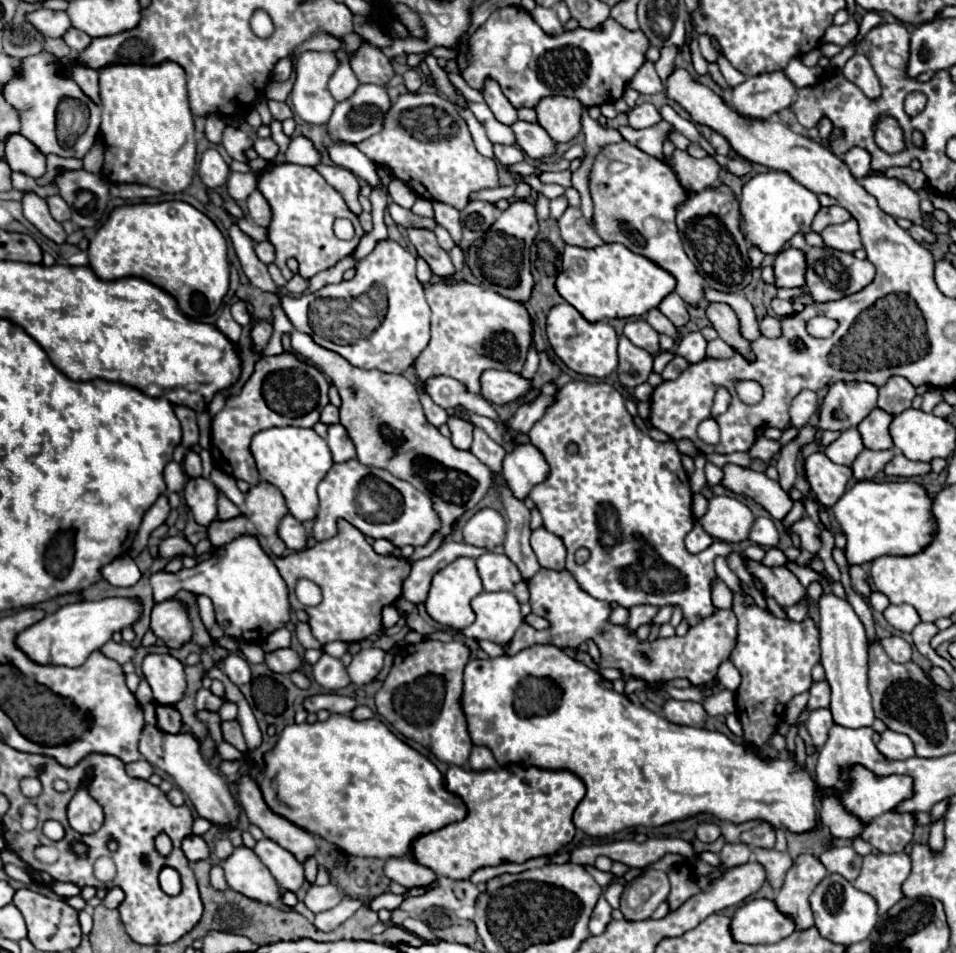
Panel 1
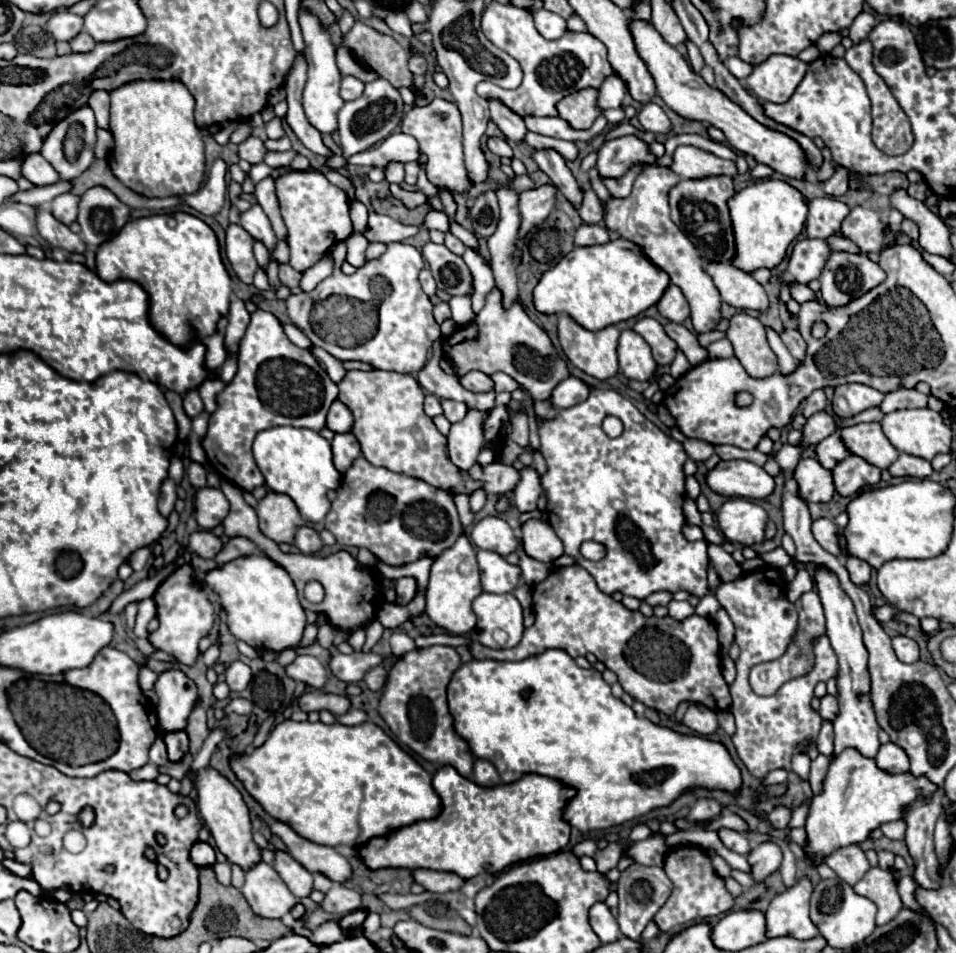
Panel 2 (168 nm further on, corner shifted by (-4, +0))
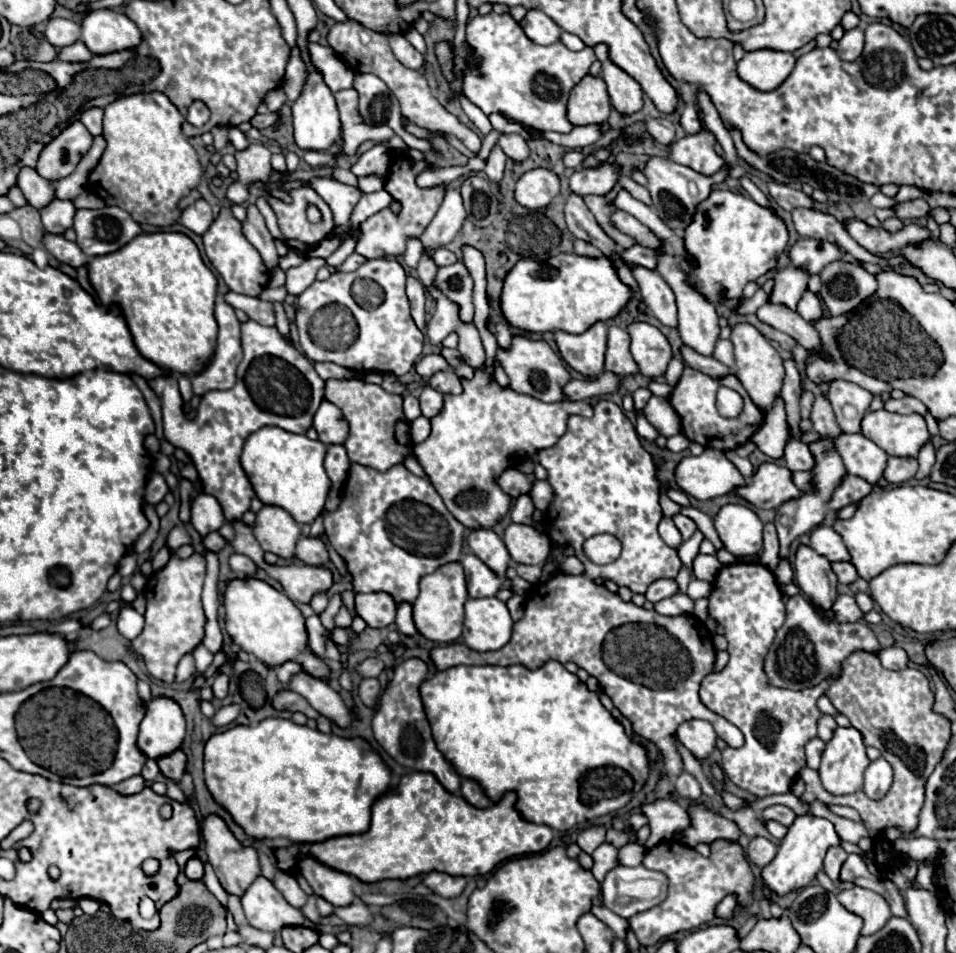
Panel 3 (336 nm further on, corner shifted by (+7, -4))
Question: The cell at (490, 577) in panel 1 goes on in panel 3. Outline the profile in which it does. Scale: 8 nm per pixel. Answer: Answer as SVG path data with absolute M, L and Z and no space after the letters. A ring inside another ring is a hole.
M465 554L461 558L461 564L465 568L467 590L471 598L495 596L501 590L503 586L501 578L487 564L483 564L475 554Z

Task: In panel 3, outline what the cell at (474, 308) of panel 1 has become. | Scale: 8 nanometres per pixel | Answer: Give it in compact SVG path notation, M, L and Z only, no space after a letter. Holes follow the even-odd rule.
M513 336L509 348L497 348L497 362L509 376L509 386L519 394L529 394L541 402L565 400L563 386L571 378L563 360L551 350L545 340L529 340L527 336Z

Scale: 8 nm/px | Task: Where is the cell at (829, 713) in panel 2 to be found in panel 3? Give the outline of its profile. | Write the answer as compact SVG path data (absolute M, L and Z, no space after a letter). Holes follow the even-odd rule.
M823 714L821 718L819 718L819 722L817 722L817 736L821 738L821 740L825 740L825 742L829 742L829 736L833 734L833 728L837 728L837 724L835 724L835 720L833 720L833 716L829 716L829 714Z

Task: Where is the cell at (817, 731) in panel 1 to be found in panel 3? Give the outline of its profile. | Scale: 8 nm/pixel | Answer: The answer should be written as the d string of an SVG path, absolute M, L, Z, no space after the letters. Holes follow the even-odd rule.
M813 738L807 742L805 746L805 754L807 754L807 766L809 768L819 768L819 762L821 762L821 752L825 748L825 742L821 738Z

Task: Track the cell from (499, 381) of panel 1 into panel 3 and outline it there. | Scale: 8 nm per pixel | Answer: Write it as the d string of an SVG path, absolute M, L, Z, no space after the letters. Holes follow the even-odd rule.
M445 370L445 372L437 372L429 378L429 384L443 392L443 394L461 394L463 392L463 386L461 386L461 380L457 378L457 374L453 370Z

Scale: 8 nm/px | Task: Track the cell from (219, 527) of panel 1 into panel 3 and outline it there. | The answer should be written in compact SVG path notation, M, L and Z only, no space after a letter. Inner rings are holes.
M231 554L229 566L231 566L233 572L243 574L243 576L253 576L257 572L257 566L253 564L253 560L247 558L247 556L243 556L243 554Z

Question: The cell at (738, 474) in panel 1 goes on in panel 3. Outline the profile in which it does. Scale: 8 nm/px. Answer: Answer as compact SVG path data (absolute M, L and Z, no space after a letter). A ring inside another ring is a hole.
M707 448L701 456L687 456L675 470L675 480L697 500L709 500L747 486L737 466L721 450Z

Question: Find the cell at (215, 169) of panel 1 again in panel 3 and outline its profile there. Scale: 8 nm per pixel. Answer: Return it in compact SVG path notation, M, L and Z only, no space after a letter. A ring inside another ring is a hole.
M203 198L195 200L181 214L181 224L197 234L205 234L209 230L211 222L213 222L213 212L211 212L211 206Z

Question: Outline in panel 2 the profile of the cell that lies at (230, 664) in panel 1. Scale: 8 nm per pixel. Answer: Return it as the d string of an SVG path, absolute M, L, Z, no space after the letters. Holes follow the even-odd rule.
M236 660L226 668L226 684L230 686L232 692L242 692L250 680L252 680L252 672L244 662Z

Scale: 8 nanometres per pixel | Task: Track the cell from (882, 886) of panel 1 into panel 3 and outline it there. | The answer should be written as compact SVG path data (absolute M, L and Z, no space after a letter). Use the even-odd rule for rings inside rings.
M853 886L851 890L841 890L837 898L841 900L841 904L845 904L845 908L863 918L863 930L861 930L863 936L875 934L891 918L887 900L873 890Z

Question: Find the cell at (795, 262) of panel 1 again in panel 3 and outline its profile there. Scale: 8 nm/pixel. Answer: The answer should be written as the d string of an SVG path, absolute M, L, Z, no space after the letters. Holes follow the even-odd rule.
M801 238L791 246L789 258L791 266L801 268L807 274L819 274L825 268L825 264L841 258L841 250L829 242Z

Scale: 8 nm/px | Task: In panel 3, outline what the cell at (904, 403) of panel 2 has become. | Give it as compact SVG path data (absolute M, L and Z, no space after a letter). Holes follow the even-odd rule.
M905 396L905 398L901 398L901 400L887 398L883 408L885 408L887 412L897 412L897 414L913 414L913 412L917 412L917 414L921 414L921 416L927 414L925 404L923 404L921 400L917 400L917 398L913 398L913 396Z

